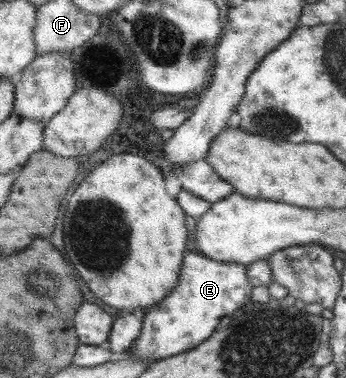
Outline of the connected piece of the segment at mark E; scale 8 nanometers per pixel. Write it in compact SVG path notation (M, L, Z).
M186 250L177 286L166 299L146 309L140 335L128 353L155 362L191 350L216 331L222 317L231 316L248 302L252 289L247 266L220 263L202 252Z

